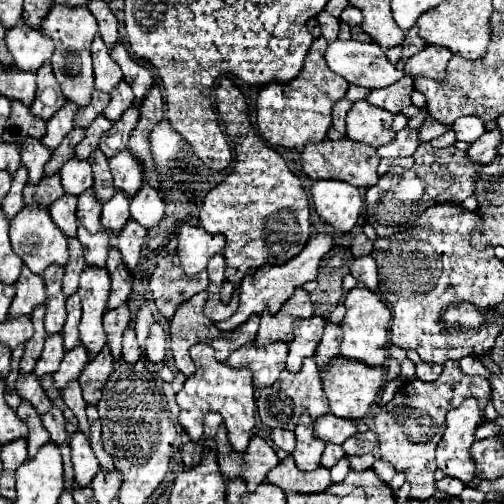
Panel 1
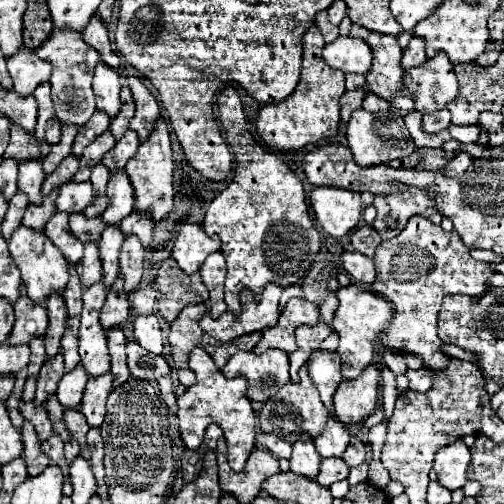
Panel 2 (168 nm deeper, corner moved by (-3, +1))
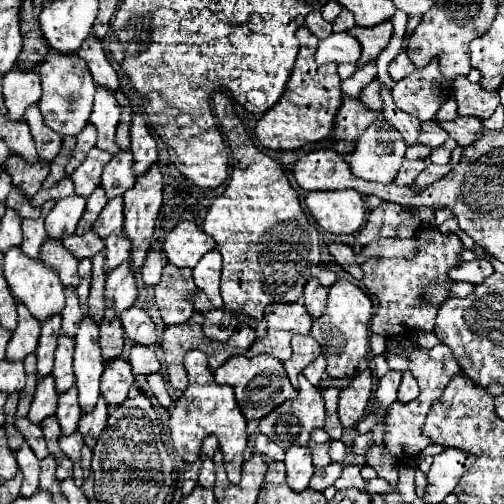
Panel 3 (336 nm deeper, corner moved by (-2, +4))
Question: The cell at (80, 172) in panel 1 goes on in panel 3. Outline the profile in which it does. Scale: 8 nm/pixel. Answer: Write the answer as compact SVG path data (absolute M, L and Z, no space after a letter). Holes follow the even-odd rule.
M69 195L69 197L59 199L55 203L55 207L51 209L51 213L45 217L47 235L51 239L63 239L65 235L73 233L85 211L85 203L87 203L87 199L83 199L79 195Z

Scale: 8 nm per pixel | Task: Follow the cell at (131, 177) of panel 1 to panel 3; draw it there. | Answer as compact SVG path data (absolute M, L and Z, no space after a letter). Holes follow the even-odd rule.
M123 197L107 201L107 205L99 213L97 221L93 223L93 231L101 239L109 237L111 233L121 233L123 231Z

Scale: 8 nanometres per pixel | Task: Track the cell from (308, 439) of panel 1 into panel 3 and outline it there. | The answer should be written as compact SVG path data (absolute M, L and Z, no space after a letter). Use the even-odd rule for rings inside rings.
M293 445L285 453L285 465L287 465L287 483L295 491L303 491L309 487L311 475L315 471L311 463L311 449Z

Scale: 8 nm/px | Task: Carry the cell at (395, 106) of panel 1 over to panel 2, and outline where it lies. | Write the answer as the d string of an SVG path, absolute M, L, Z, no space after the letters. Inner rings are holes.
M366 94L364 102L362 102L362 108L366 112L386 112L388 110L388 102L384 102L382 98L376 98L374 94Z

